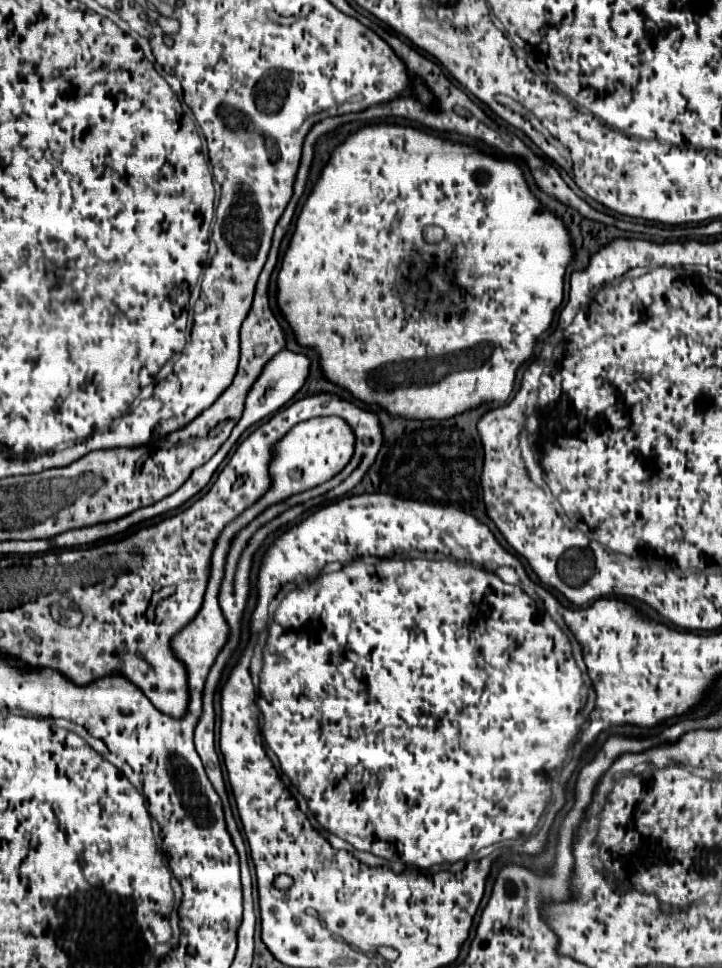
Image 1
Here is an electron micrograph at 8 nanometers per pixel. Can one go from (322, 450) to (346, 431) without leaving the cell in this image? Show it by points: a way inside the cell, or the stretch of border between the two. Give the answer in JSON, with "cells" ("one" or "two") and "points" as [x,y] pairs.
{"cells":"one","points":[[329,449]]}

